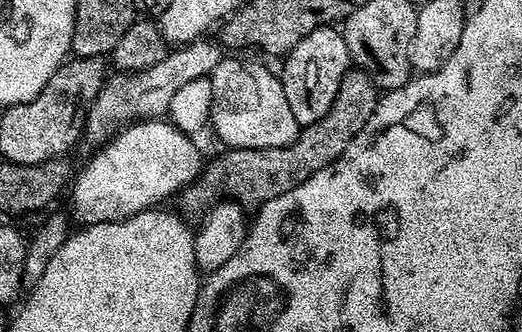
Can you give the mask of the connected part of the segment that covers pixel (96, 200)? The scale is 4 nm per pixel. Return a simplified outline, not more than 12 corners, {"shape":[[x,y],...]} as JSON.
{"shape":[[157,117],[118,130],[72,180],[78,224],[184,191],[201,151]]}

